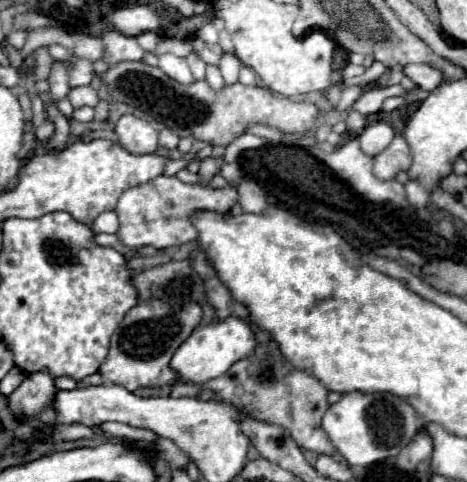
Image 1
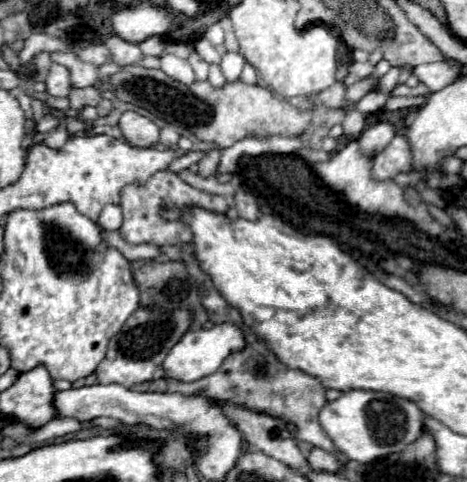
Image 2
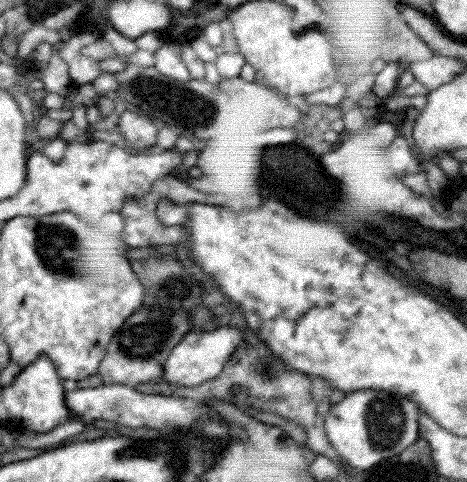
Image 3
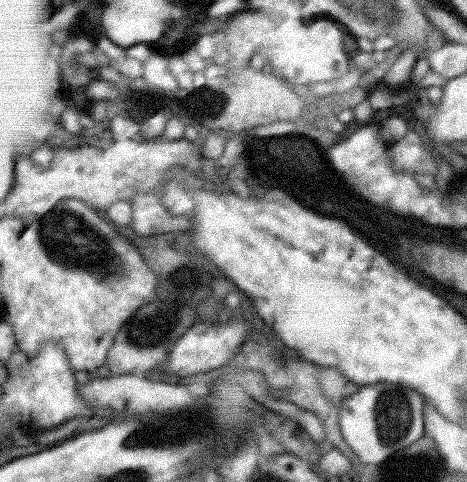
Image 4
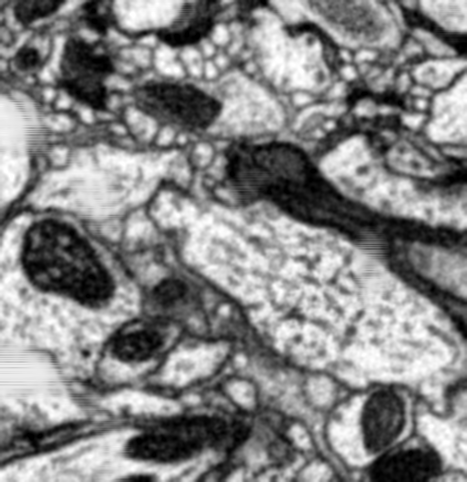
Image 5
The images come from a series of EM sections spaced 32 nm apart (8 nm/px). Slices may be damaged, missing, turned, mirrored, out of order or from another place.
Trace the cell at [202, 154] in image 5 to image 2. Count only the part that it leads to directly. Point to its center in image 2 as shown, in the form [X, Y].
[209, 166]

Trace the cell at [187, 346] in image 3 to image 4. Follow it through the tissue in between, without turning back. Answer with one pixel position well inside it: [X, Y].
[209, 346]

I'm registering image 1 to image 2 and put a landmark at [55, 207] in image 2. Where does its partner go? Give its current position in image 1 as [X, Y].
[52, 215]

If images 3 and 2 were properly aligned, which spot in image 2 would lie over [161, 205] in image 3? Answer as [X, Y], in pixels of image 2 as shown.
[161, 200]

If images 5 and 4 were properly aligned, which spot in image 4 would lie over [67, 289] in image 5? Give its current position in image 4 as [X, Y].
[86, 270]

